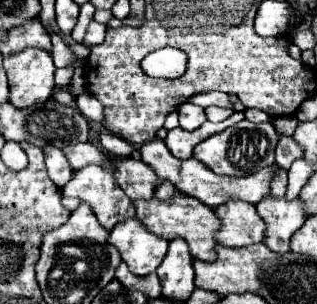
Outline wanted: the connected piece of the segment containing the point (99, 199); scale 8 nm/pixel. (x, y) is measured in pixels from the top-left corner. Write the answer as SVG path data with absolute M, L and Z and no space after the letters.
M108 157L106 163L102 163L102 165L86 165L86 167L74 171L72 179L62 187L62 195L78 197L84 203L88 203L94 209L98 221L102 225L106 225L108 231L116 223L120 223L120 221L124 221L128 217L134 217L134 203L132 203L130 197L126 197L126 193L122 193L122 189L114 181L114 169L116 169L116 161Z

